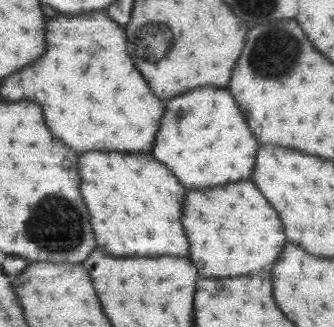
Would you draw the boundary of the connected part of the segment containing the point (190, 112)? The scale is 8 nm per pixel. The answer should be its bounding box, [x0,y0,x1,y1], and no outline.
[151,87,259,189]

